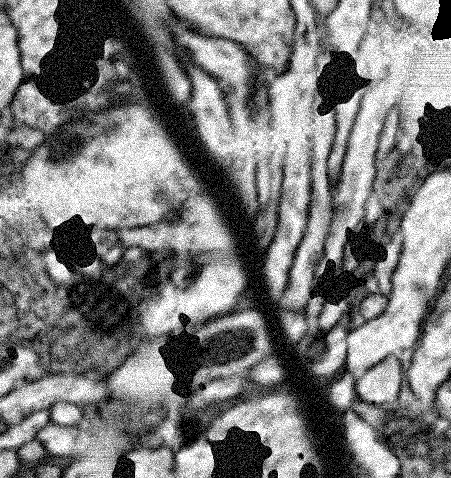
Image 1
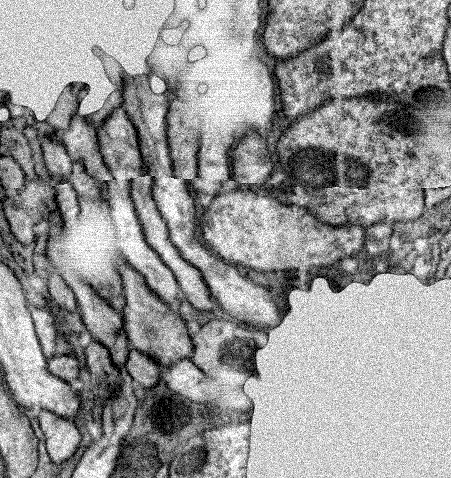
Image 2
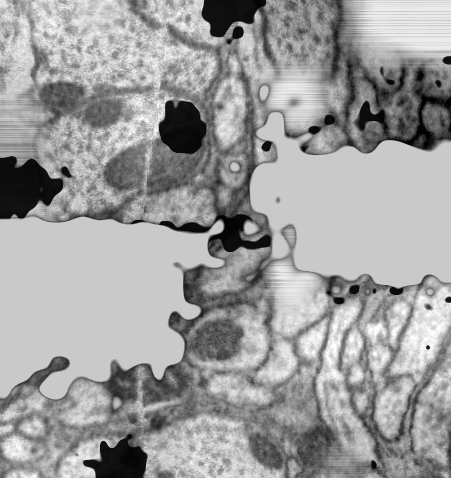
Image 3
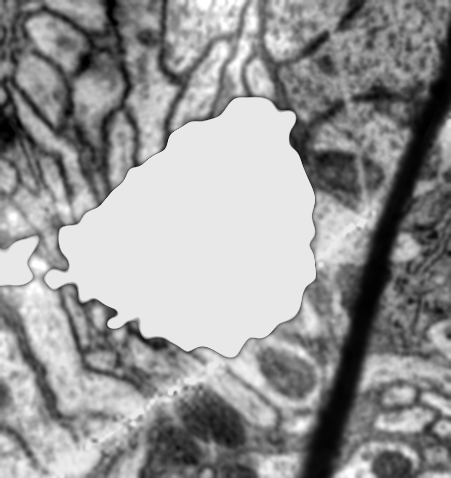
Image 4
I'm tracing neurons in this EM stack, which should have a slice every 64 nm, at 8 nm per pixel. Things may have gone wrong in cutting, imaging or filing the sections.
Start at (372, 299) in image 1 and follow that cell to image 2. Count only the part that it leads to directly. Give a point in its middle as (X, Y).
(66, 368)

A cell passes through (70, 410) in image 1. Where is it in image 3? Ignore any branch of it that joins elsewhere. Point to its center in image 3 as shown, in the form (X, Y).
(35, 427)

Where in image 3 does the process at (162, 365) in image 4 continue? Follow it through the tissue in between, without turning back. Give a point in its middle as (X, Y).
(354, 348)

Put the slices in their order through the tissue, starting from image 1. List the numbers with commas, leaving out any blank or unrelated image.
1, 4, 2, 3

